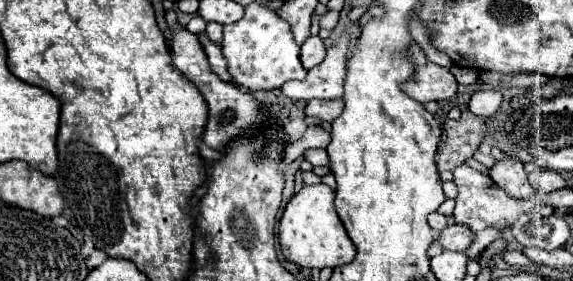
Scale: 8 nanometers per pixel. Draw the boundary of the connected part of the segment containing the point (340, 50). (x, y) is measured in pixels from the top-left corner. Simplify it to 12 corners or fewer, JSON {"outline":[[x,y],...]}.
{"outline":[[348,33],[330,45],[322,65],[282,93],[300,101],[344,95]]}

